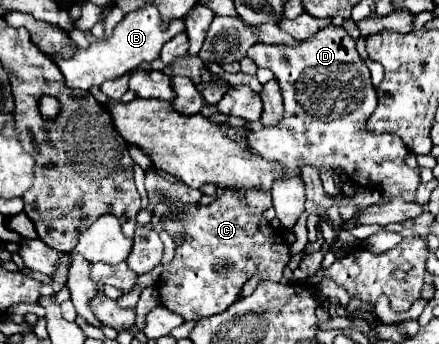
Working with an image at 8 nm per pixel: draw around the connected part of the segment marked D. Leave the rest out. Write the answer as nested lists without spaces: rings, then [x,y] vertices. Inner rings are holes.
[[[328,25],[320,29],[314,37],[306,39],[300,47],[292,49],[286,45],[266,45],[266,43],[256,43],[248,49],[248,57],[256,61],[260,67],[268,67],[282,91],[284,97],[284,119],[280,127],[263,127],[258,132],[248,133],[248,145],[262,155],[264,159],[274,159],[290,169],[290,175],[276,181],[272,187],[272,203],[276,209],[276,215],[282,223],[284,229],[292,229],[298,221],[298,217],[304,213],[304,185],[300,177],[300,167],[302,165],[328,165],[332,169],[340,167],[342,171],[348,173],[350,179],[356,183],[368,187],[368,185],[380,185],[384,195],[390,197],[402,197],[404,201],[414,201],[416,187],[420,185],[420,171],[410,169],[404,159],[406,159],[406,147],[398,135],[376,135],[366,129],[366,119],[370,113],[376,109],[376,91],[370,83],[370,71],[366,63],[360,59],[356,51],[354,39],[344,31],[344,27]]]

